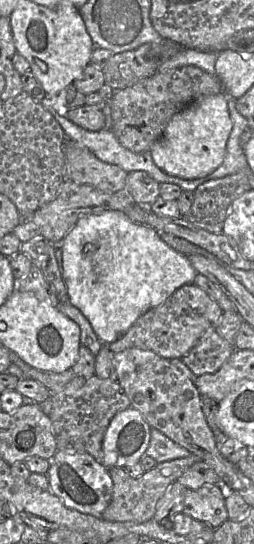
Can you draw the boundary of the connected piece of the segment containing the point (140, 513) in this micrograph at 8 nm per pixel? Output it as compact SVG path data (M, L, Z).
M191 454L188 457L157 463L154 468L145 471L139 477L131 477L120 467L107 468L112 479L113 488L111 500L102 513L102 517L108 521L136 523L143 523L153 519L157 503L167 487L198 461L201 461L201 459Z

